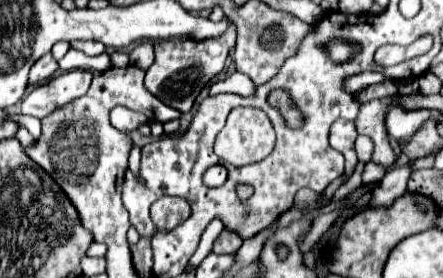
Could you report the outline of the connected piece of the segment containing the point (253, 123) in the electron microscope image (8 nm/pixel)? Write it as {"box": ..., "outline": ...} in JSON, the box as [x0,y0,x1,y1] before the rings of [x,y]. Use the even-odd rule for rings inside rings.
{"box":[214,107,274,165],"outline":[[[236,107],[230,111],[224,129],[218,133],[216,143],[214,143],[214,153],[232,163],[232,165],[248,165],[248,163],[258,163],[262,161],[270,151],[274,149],[274,129],[266,113],[252,109],[252,107]]]}

